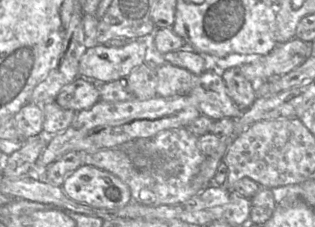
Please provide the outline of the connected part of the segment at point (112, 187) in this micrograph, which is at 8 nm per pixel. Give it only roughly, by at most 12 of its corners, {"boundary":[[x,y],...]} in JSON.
{"boundary":[[81,165],[61,187],[72,200],[116,209],[132,201],[120,178]]}

